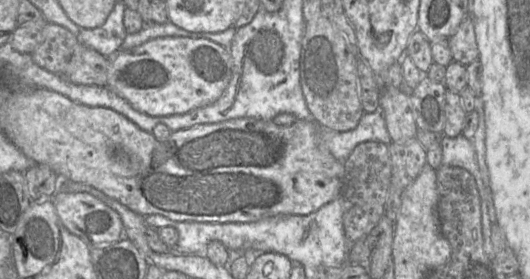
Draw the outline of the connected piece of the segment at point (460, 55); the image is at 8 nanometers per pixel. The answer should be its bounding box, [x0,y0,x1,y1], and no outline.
[447,16,479,66]

